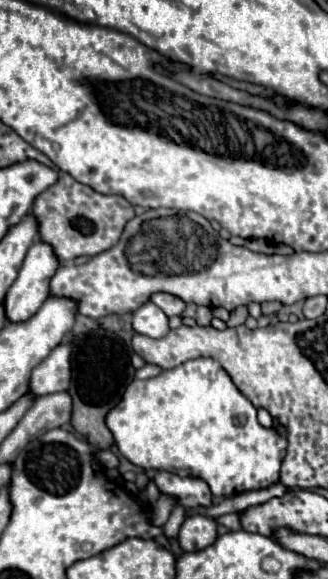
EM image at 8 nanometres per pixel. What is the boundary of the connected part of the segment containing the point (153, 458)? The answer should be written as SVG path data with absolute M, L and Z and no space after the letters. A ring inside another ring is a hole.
M211 358L189 360L149 380L133 380L127 394L123 394L123 402L107 414L107 426L119 452L135 466L167 470L179 476L197 476L209 484L213 496L235 496L247 490L269 488L279 482L279 468L287 452L285 426L259 426L255 406L233 384L227 370Z

